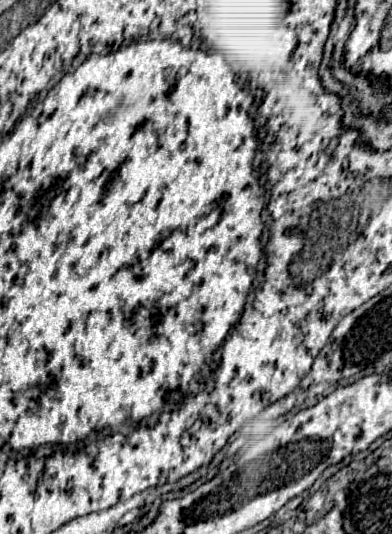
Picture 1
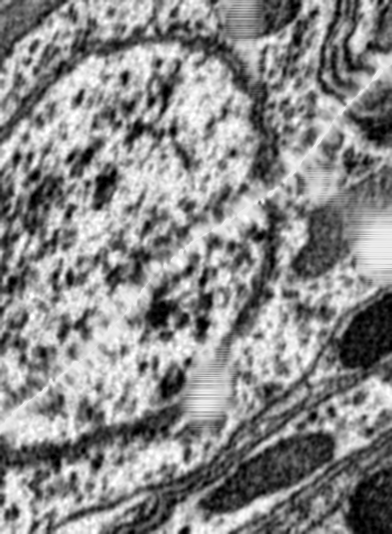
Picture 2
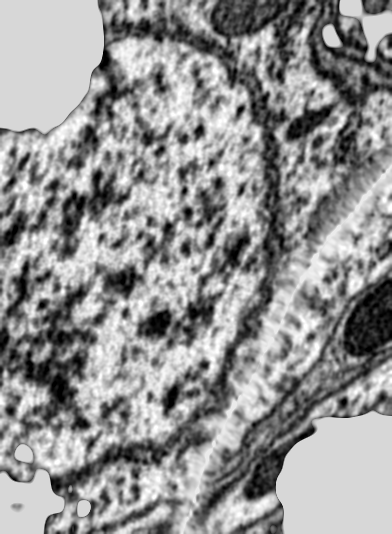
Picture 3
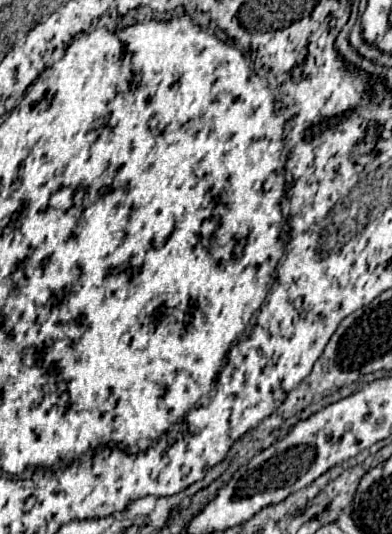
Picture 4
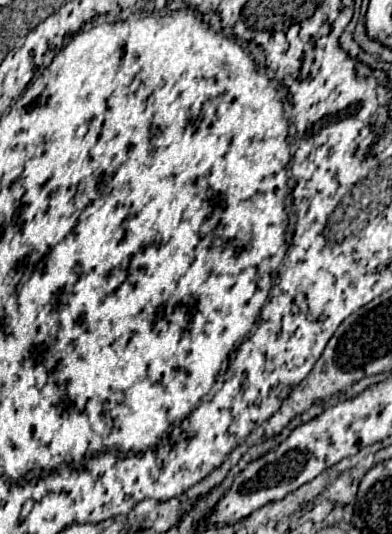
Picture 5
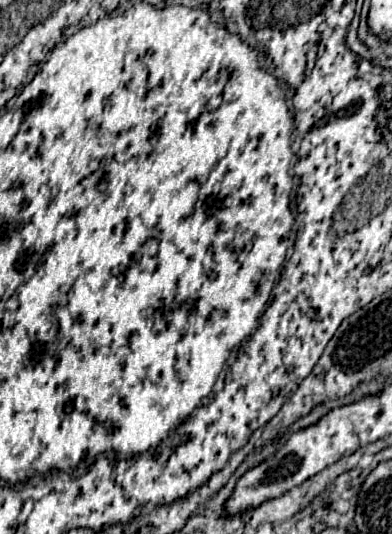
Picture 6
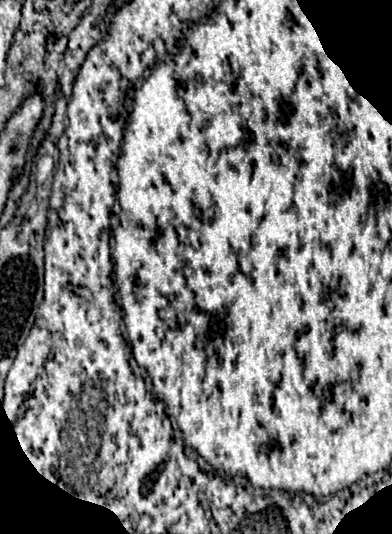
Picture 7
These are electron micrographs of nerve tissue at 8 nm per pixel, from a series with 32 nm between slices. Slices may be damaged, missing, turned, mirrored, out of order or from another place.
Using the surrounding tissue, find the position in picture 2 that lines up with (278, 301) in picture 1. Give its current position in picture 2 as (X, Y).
(281, 298)

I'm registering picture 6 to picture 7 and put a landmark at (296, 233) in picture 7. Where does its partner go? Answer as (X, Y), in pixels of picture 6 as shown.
(93, 243)

